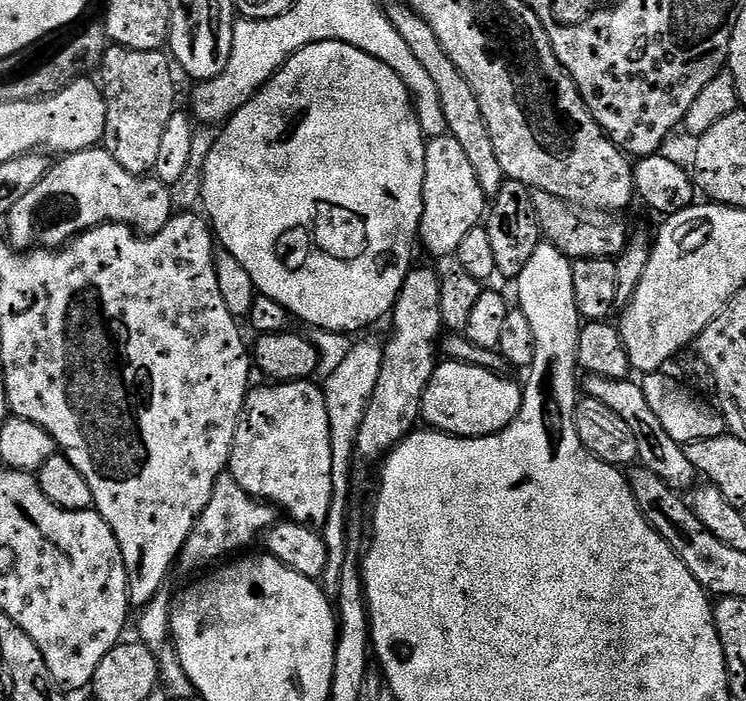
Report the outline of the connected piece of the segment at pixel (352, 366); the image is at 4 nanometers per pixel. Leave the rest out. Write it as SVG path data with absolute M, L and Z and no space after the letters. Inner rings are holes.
M368 340L354 345L350 352L337 364L329 374L326 382L323 381L324 397L326 398L327 417L330 418L331 428L331 482L333 493L330 500L330 509L326 522L322 525L321 536L326 542L327 560L326 570L320 579L324 593L334 596L341 582L342 566L348 555L346 549L346 514L350 498L350 470L354 465L354 455L357 432L360 429L365 408L374 394L375 383L378 382L382 358L384 357L383 345Z

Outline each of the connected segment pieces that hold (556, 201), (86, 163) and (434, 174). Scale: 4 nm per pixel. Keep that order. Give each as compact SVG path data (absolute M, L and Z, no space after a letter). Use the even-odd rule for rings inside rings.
M541 188L532 189L534 210L538 210L541 237L554 245L569 260L585 260L586 258L606 258L611 260L622 254L628 245L630 227L623 215L615 212L594 212L581 208L571 200L563 200L554 194L546 194Z
M102 146L81 152L69 152L49 167L48 173L14 206L6 217L8 236L13 248L63 248L82 232L103 224L128 224L137 232L153 236L174 215L169 185L155 175L135 176L122 170Z
M447 134L433 136L426 143L426 178L422 182L422 198L424 199L424 213L420 219L419 243L435 258L455 256L458 250L458 242L466 238L466 233L475 228L481 227L486 216L486 209L489 207L489 197L485 196L477 175L474 174L472 164L468 155L462 151L462 145L458 138Z

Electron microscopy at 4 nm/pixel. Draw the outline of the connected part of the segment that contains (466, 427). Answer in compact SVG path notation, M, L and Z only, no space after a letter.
M445 359L437 363L420 407L421 421L447 436L493 436L518 418L524 397L521 385L499 376L499 371Z

